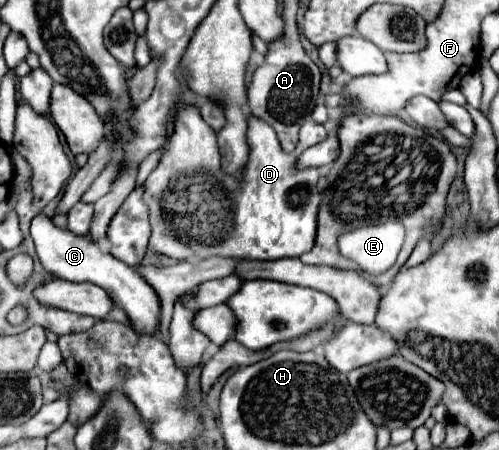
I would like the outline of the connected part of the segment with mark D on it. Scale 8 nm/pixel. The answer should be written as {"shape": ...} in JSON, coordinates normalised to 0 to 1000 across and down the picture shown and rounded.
{"shape":[[[365,236],[353,271],[349,271],[349,298],[337,311],[337,329],[317,364],[317,373],[297,391],[293,400],[293,431],[289,449],[301,462],[301,498],[305,498],[305,524],[297,551],[309,560],[333,564],[333,542],[325,538],[325,524],[349,524],[349,547],[357,542],[357,564],[345,564],[349,573],[369,573],[377,560],[369,551],[389,547],[389,564],[397,573],[421,573],[421,569],[465,569],[477,578],[561,578],[561,573],[601,573],[609,560],[617,560],[629,547],[633,529],[633,476],[641,458],[641,427],[633,418],[637,409],[637,378],[593,378],[593,351],[601,338],[609,338],[617,324],[637,320],[657,302],[657,289],[649,276],[633,276],[629,267],[613,267],[601,284],[601,311],[589,338],[573,342],[565,338],[553,293],[533,271],[517,267],[513,258],[501,258],[497,271],[497,316],[501,316],[501,360],[493,378],[493,404],[473,404],[465,391],[449,391],[441,369],[441,338],[433,320],[433,293],[405,267],[393,236]]]}

